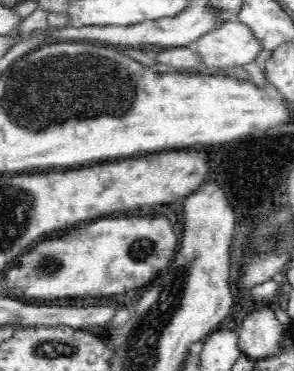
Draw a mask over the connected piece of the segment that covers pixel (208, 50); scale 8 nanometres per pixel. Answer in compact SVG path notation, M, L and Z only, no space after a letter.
M227 22L198 37L192 47L200 56L197 68L213 72L217 68L228 69L254 62L262 51L262 42L247 25Z

